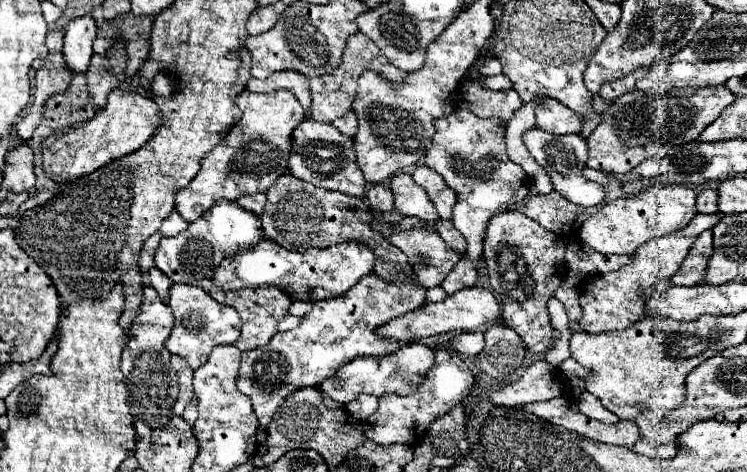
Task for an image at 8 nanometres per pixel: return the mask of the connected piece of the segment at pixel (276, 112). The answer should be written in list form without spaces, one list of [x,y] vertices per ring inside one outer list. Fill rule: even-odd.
[[[243,90],[235,102],[243,112],[239,124],[231,128],[215,150],[205,154],[197,176],[175,196],[175,208],[187,222],[195,222],[219,200],[237,200],[243,194],[265,192],[283,172],[287,172],[291,132],[305,116],[299,100],[291,90],[275,90],[269,94]]]

